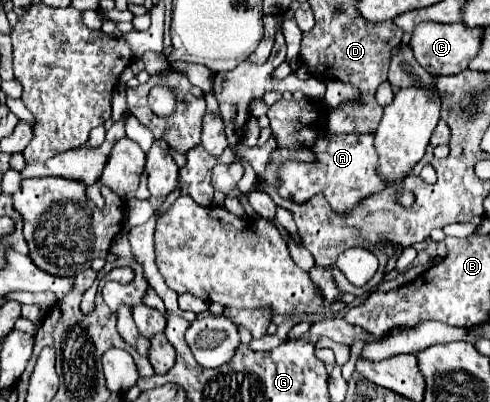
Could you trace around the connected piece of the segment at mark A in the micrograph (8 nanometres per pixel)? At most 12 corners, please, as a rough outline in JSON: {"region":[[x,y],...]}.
{"region":[[323,135],[283,161],[277,193],[337,213],[385,189],[373,135]]}

